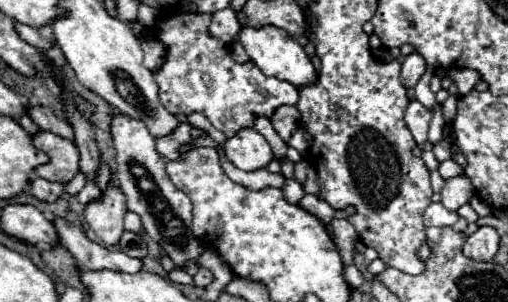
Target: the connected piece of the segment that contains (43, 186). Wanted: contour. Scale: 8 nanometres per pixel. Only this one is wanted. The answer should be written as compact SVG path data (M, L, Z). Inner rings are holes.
M33 177L31 185L29 185L29 191L33 195L37 195L37 199L41 199L45 203L53 203L53 201L57 201L65 193L65 187L61 183L51 183L51 181Z

